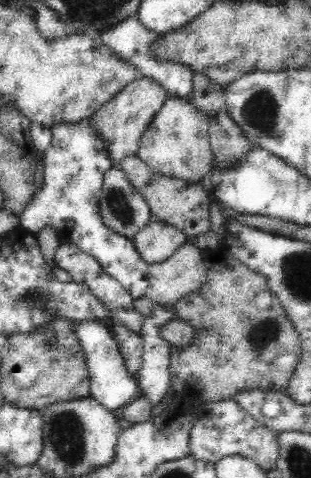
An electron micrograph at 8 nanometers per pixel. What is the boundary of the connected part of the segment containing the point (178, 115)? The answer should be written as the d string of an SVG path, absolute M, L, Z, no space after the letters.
M167 93L161 109L142 133L137 156L162 176L202 183L204 175L214 165L214 153L208 138L208 118L201 110L193 107L193 104L189 105Z

